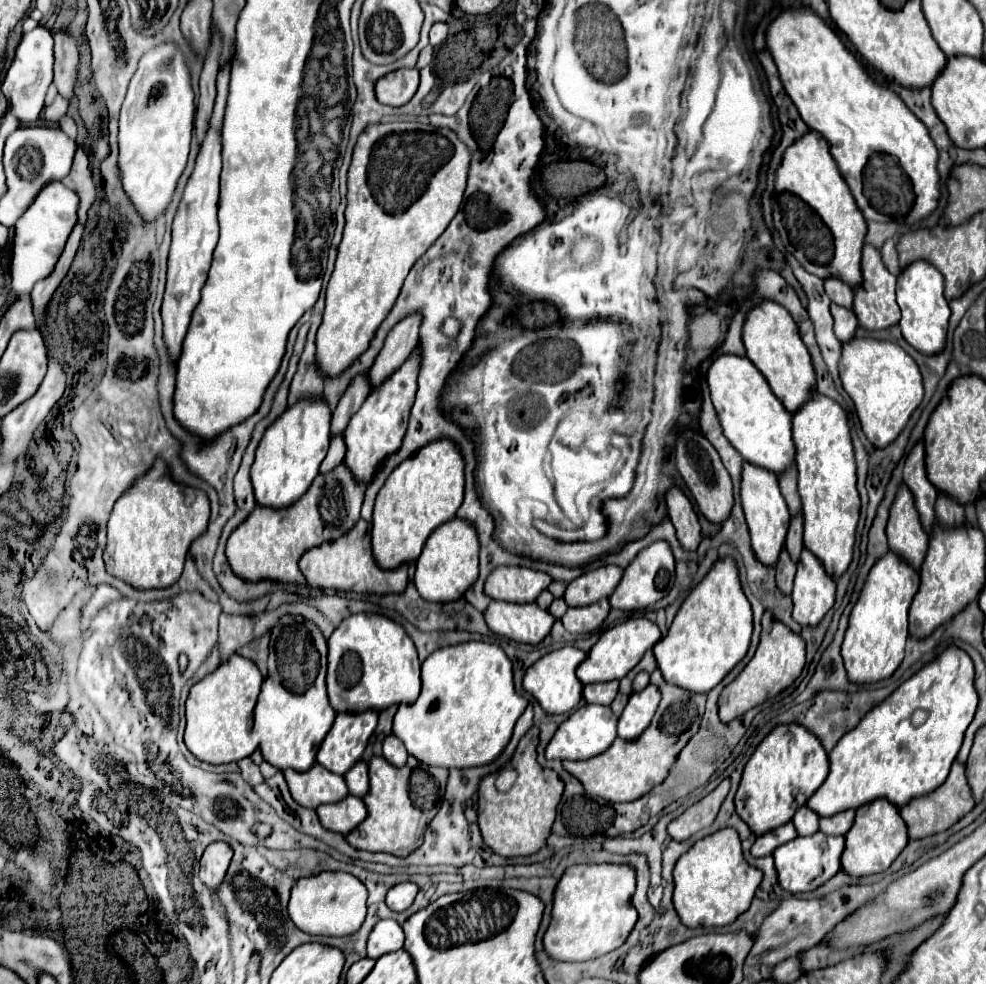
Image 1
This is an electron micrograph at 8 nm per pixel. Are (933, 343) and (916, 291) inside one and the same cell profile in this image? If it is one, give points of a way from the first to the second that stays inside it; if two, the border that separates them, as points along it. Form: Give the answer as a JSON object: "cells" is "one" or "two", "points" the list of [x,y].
{"cells":"one","points":[[935,341],[930,331]]}

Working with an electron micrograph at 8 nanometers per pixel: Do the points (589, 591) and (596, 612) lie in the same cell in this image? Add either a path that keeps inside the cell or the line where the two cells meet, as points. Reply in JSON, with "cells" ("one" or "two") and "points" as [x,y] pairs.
{"cells":"two","points":[[568,607],[590,605],[591,603],[601,600],[602,598],[609,598]]}

